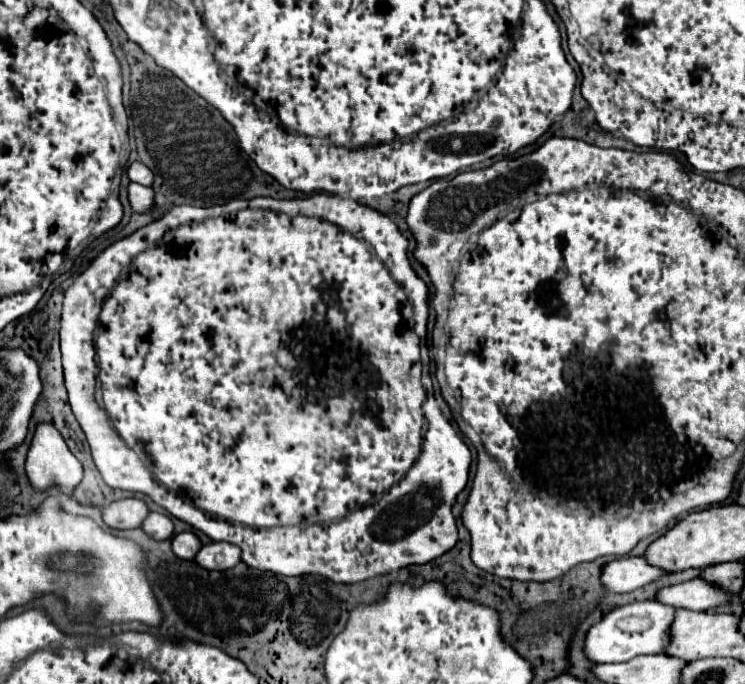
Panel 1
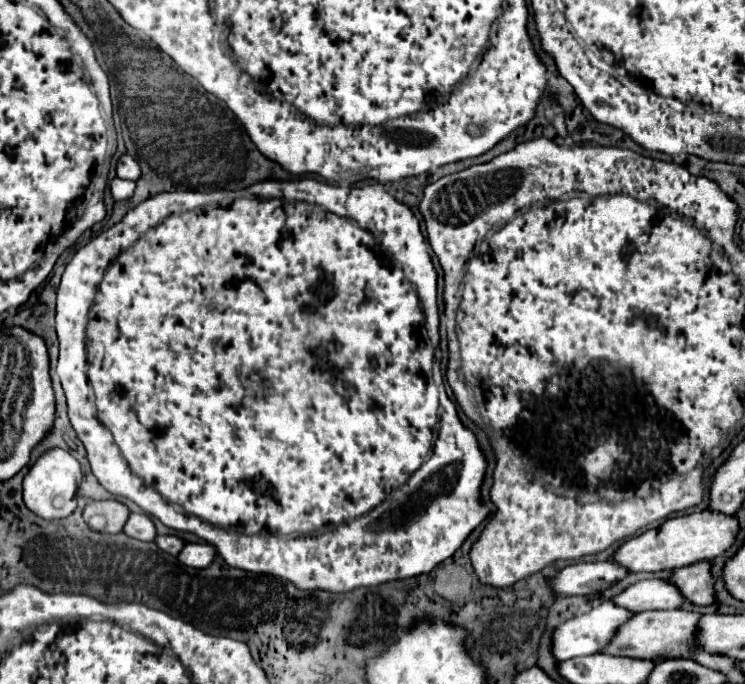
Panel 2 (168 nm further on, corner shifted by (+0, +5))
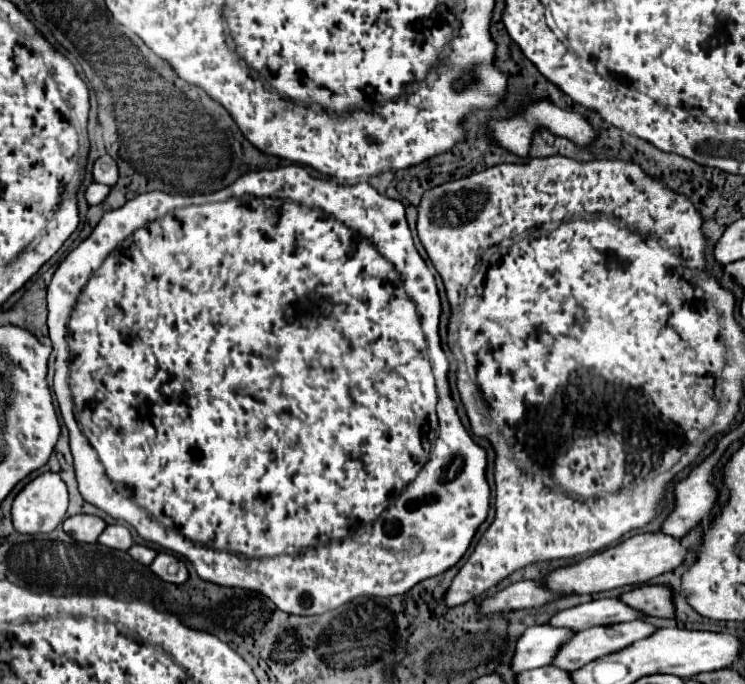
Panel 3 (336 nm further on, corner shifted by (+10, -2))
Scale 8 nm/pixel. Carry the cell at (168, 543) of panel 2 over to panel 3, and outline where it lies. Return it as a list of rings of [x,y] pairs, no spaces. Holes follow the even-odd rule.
[[[132,545],[132,547],[128,549],[128,555],[130,555],[134,561],[142,563],[142,565],[150,565],[150,563],[154,561],[154,557],[156,557],[156,551],[150,549],[150,547],[146,547],[146,545]]]

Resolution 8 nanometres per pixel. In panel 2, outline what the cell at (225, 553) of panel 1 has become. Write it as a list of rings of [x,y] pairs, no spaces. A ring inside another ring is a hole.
[[[202,542],[202,544],[186,544],[178,558],[182,564],[190,568],[208,568],[208,564],[212,564],[216,556],[218,556],[216,546]]]

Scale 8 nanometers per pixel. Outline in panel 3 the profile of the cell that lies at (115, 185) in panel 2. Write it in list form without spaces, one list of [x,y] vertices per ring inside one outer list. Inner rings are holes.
[[[90,183],[90,185],[86,187],[86,193],[84,193],[84,197],[86,197],[88,205],[98,205],[98,203],[102,203],[102,201],[106,199],[106,195],[108,195],[108,193],[110,193],[110,187],[108,187],[108,185]]]

